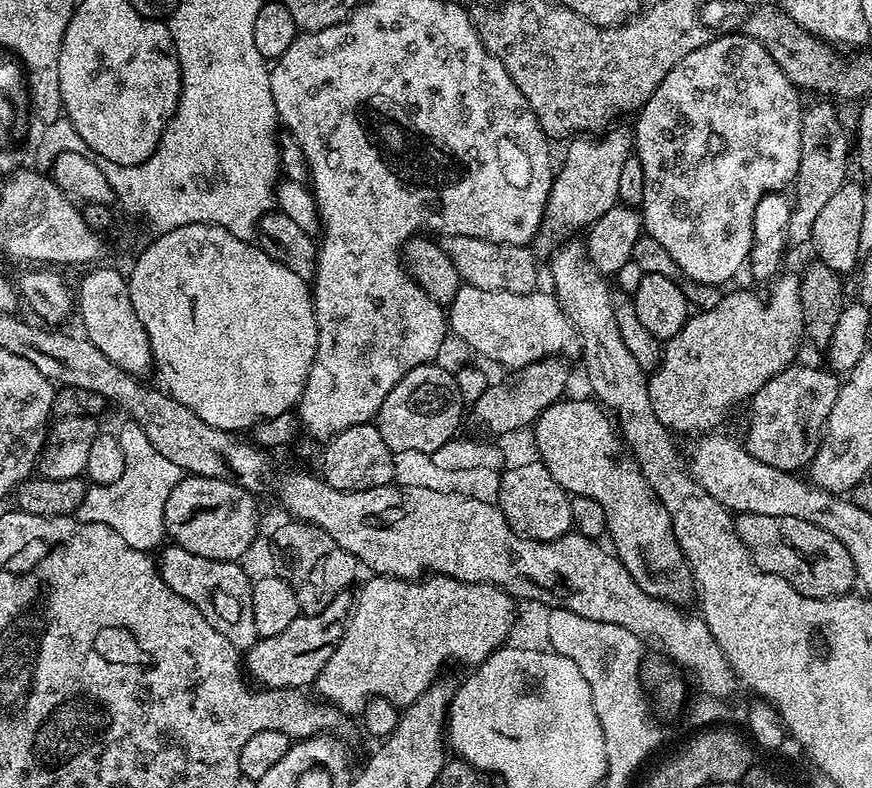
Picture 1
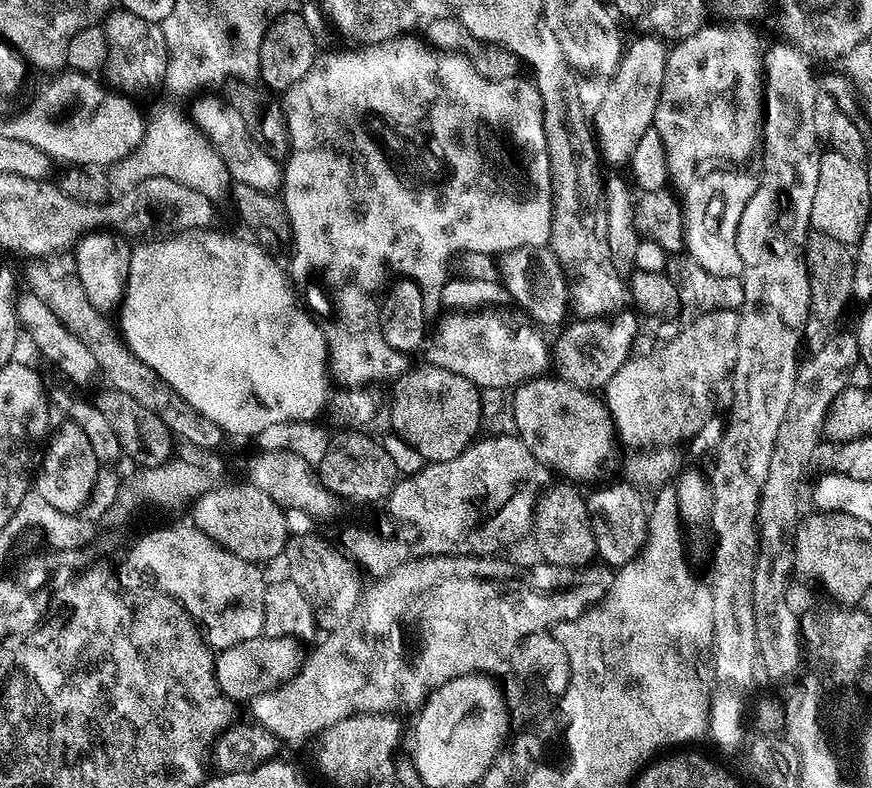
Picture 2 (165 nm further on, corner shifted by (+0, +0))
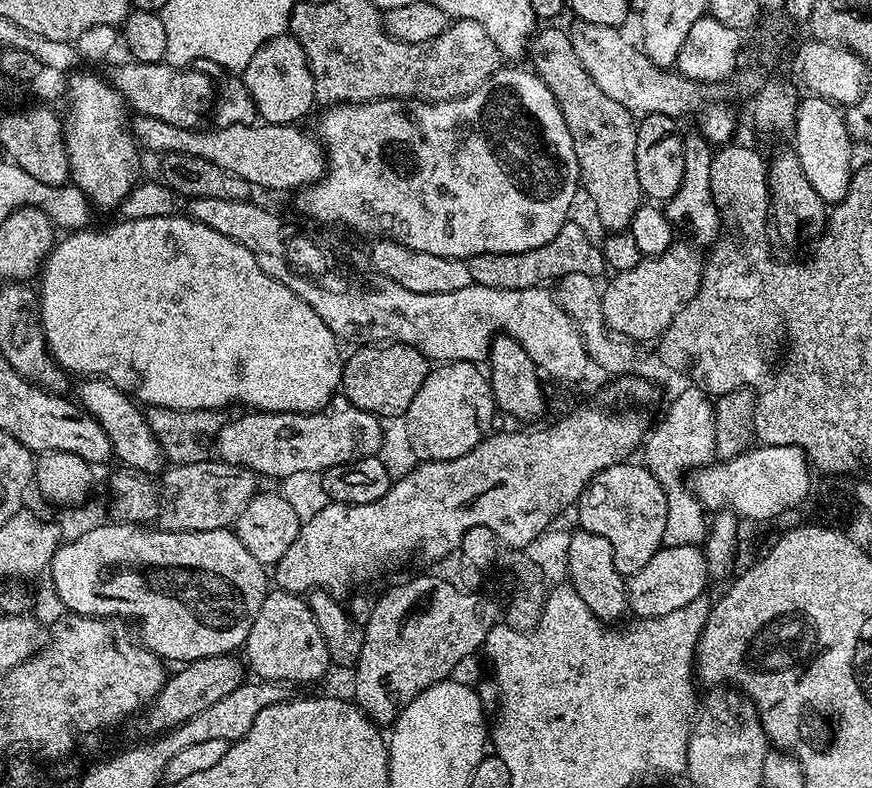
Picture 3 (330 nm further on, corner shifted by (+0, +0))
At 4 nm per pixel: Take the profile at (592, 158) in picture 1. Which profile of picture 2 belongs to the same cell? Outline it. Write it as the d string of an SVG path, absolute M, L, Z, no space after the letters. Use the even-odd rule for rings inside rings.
M648 35L650 36L638 37L633 44L631 41L625 47L619 67L605 83L609 84L600 96L600 105L596 108L594 134L605 161L631 161L638 138L642 138L642 134L646 134L646 130L652 127L652 119L658 110L670 48L660 36Z

